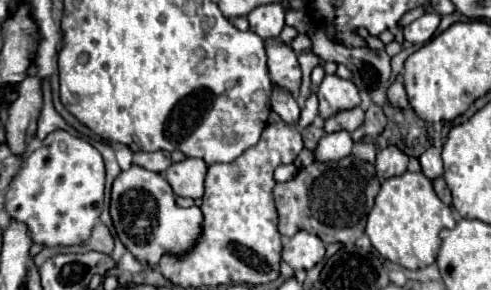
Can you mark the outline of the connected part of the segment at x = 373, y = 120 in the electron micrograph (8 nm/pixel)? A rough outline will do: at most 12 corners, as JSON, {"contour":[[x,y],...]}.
{"contour":[[371,102],[361,126],[351,132],[355,142],[373,140],[387,124],[381,106]]}

